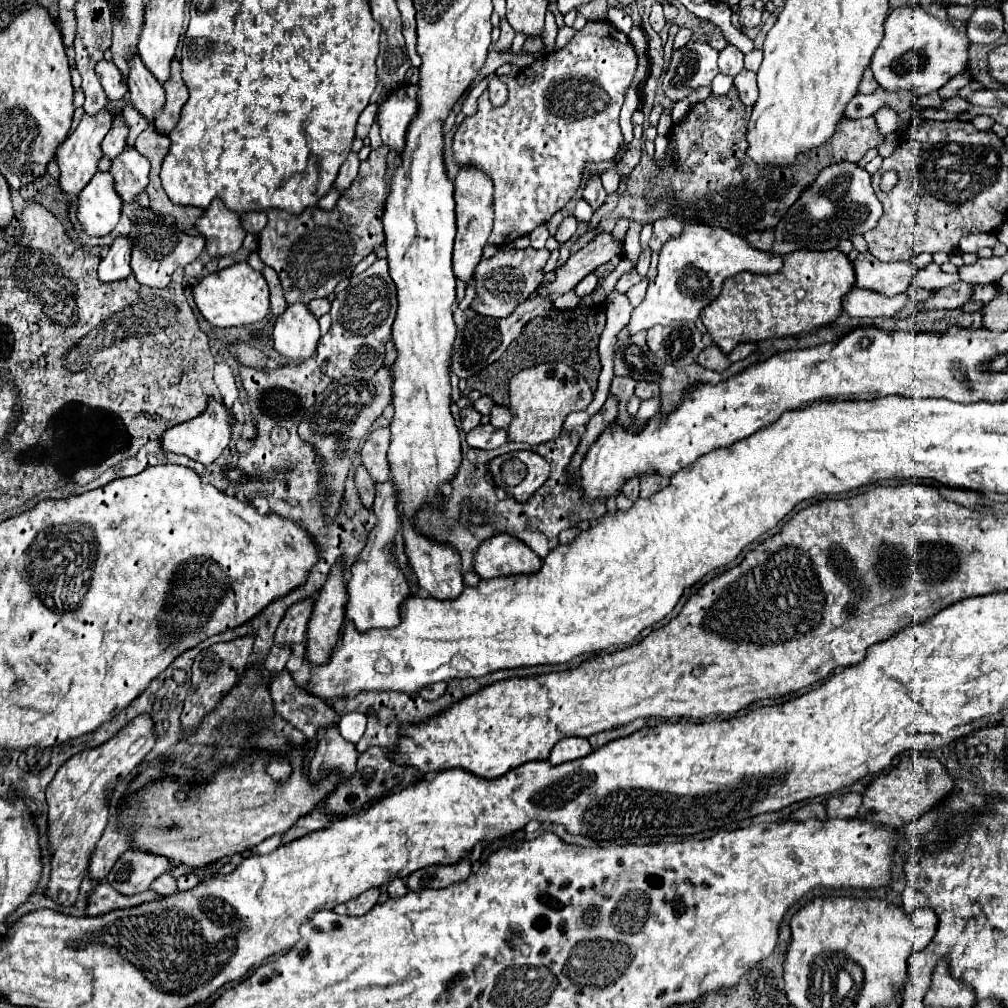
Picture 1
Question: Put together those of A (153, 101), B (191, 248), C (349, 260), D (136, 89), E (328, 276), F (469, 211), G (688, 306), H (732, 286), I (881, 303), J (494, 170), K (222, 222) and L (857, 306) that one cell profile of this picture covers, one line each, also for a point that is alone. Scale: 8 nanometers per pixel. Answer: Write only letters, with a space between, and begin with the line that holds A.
A D
B
C E
F
G
H
I L
J
K

